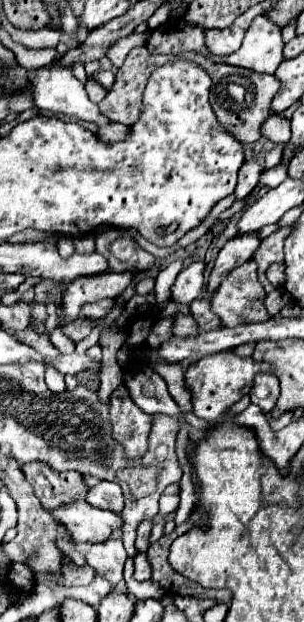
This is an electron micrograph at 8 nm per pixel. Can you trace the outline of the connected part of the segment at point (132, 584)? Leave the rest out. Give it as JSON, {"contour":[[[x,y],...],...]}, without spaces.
{"contour":[[[129,557],[125,562],[123,576],[131,595],[137,600],[146,600],[148,598],[161,599],[165,591],[158,583],[151,579],[139,582],[132,577],[132,573],[134,573],[134,563],[133,558]]]}

